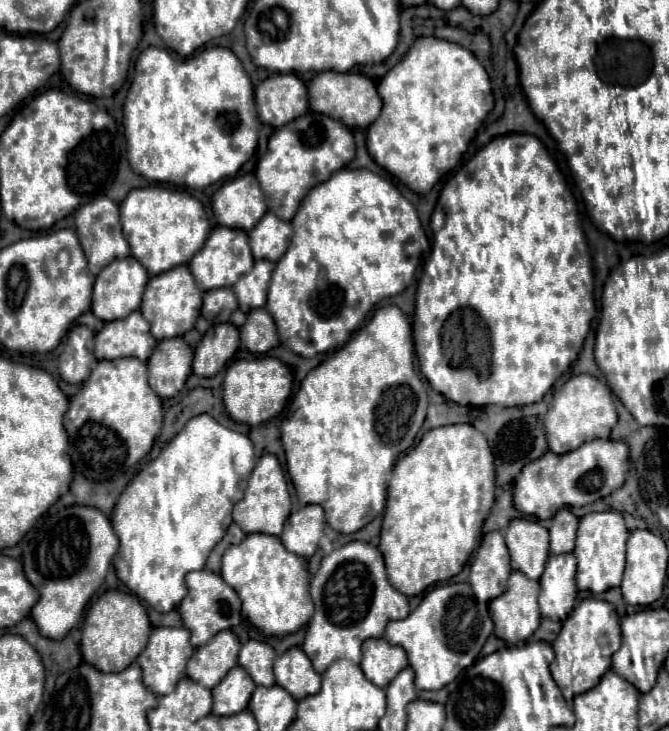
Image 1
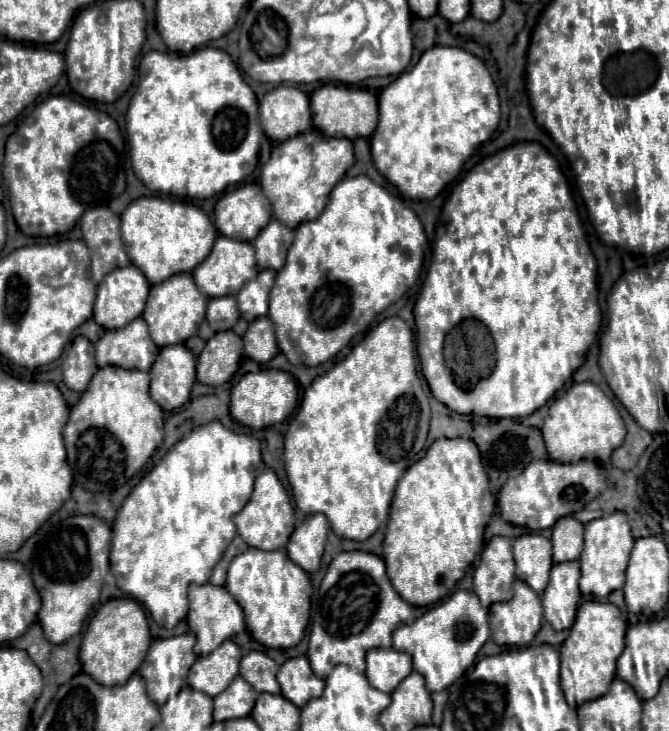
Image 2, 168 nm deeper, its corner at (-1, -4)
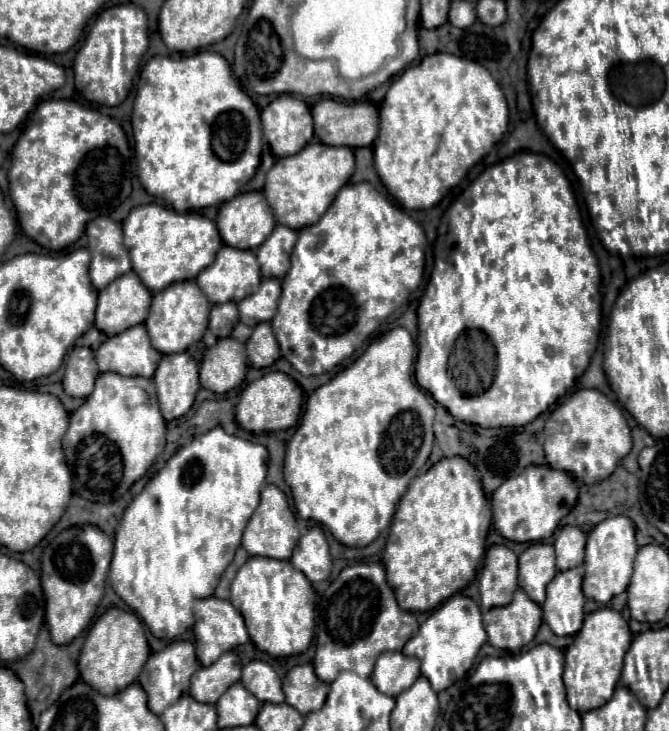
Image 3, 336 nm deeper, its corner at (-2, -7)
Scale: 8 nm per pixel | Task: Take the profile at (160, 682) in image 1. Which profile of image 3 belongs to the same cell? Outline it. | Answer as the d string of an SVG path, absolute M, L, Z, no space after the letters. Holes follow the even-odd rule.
M172 642L168 644L164 650L154 652L148 662L144 664L144 670L140 674L140 684L148 694L148 708L154 714L162 714L172 702L176 702L180 698L180 694L188 692L188 684L190 684L190 676L196 672L198 668L198 660L196 660L196 652L194 652L194 644L192 642Z

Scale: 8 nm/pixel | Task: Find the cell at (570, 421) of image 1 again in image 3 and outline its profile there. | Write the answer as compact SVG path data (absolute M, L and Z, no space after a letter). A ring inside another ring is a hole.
M576 390L568 402L556 406L544 428L544 452L548 466L572 474L578 482L598 482L608 478L618 462L630 452L630 428L622 410L600 390Z

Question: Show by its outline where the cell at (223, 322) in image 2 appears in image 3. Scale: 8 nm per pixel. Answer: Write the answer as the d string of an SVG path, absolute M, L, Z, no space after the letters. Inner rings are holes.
M234 302L214 304L214 306L212 306L208 328L210 328L210 332L212 332L214 336L218 336L218 338L220 338L220 336L222 336L222 338L230 336L232 328L236 326L236 322L238 322L238 308L236 308Z

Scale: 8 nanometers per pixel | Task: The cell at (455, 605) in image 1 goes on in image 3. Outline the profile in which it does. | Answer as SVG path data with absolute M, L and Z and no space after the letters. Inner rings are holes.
M454 594L420 624L420 630L406 642L402 652L420 660L420 672L430 680L432 690L440 692L466 676L486 638L480 606L470 596Z

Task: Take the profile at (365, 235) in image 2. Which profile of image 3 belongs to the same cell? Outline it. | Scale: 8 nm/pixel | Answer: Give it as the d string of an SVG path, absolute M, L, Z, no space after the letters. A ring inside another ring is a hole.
M370 182L346 184L318 224L298 232L298 242L290 256L290 270L282 278L282 296L278 312L272 318L272 330L282 356L304 376L330 372L342 360L350 358L368 336L414 292L424 274L426 236L400 206L380 194Z

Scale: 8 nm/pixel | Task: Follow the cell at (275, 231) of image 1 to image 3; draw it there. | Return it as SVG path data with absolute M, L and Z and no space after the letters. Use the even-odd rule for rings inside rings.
M276 224L272 234L256 250L262 278L282 278L288 272L288 254L292 254L296 234L296 230Z

